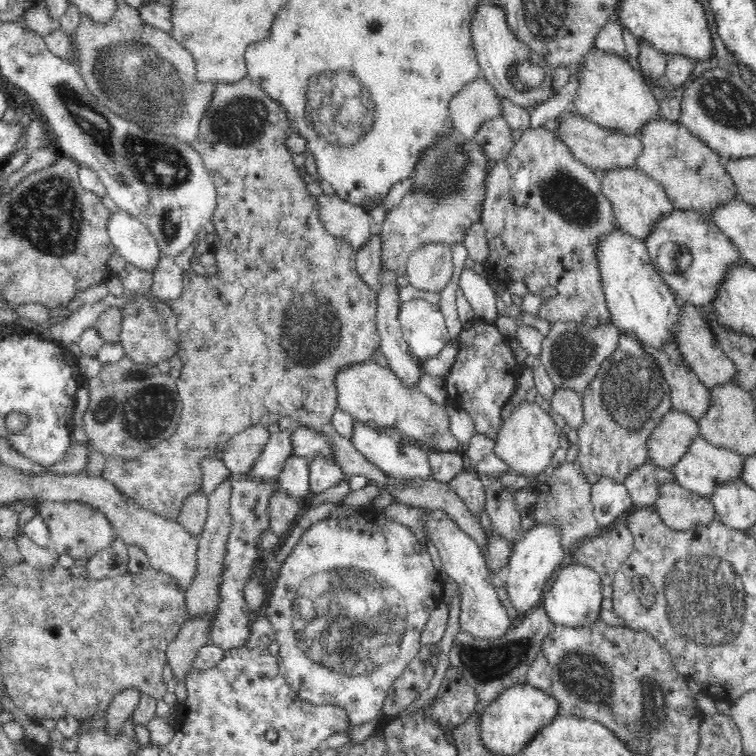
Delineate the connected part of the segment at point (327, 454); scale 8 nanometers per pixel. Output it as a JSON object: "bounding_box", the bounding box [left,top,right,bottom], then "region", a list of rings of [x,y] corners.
{"bounding_box":[292,425,337,462],"region":[[[300,425],[295,431],[292,434],[294,455],[304,456],[309,460],[315,459],[320,455],[324,459],[332,459],[332,461],[337,462],[333,445],[322,435],[321,430]]]}

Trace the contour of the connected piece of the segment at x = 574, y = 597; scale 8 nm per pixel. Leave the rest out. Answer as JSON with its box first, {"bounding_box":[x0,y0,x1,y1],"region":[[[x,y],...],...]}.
{"bounding_box":[543,562,602,627],"region":[[[576,562],[557,572],[550,589],[543,593],[543,605],[553,625],[588,627],[600,618],[602,610],[601,576],[589,566]]]}

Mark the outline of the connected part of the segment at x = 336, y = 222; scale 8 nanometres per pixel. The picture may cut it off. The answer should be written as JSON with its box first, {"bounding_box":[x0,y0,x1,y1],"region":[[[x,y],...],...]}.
{"bounding_box":[318,194,373,250],"region":[[[320,194],[318,203],[320,219],[329,234],[345,239],[355,250],[370,241],[373,223],[362,206],[345,202],[337,195],[324,194]]]}

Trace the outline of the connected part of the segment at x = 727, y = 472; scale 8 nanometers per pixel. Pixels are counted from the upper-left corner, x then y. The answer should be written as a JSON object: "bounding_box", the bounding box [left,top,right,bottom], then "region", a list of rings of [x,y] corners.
{"bounding_box":[671,437,745,500],"region":[[[698,437],[692,441],[688,452],[671,468],[682,488],[698,493],[701,497],[711,500],[713,492],[723,484],[741,480],[745,457],[739,452],[728,448],[714,446],[706,439]]]}

